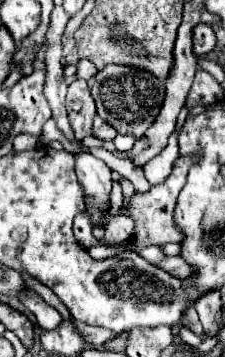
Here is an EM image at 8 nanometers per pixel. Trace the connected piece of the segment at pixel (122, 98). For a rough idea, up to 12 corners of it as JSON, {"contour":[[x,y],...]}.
{"contour":[[130,65],[96,73],[92,99],[118,133],[146,133],[164,81]]}

